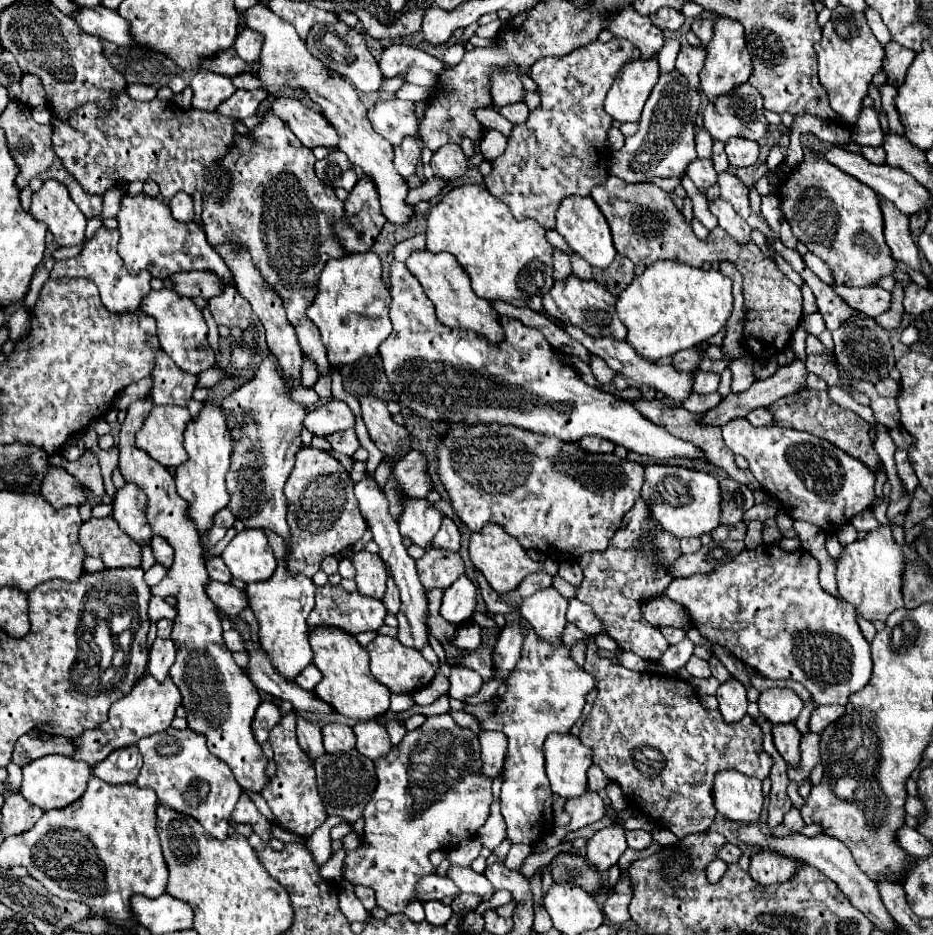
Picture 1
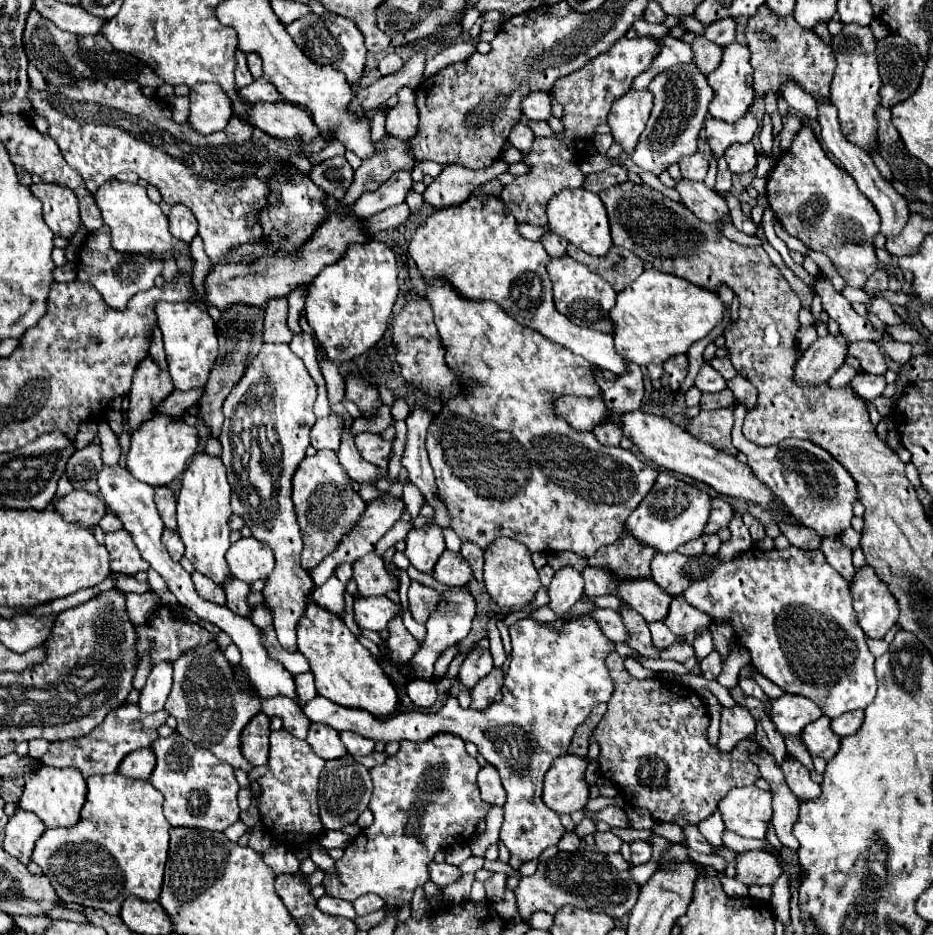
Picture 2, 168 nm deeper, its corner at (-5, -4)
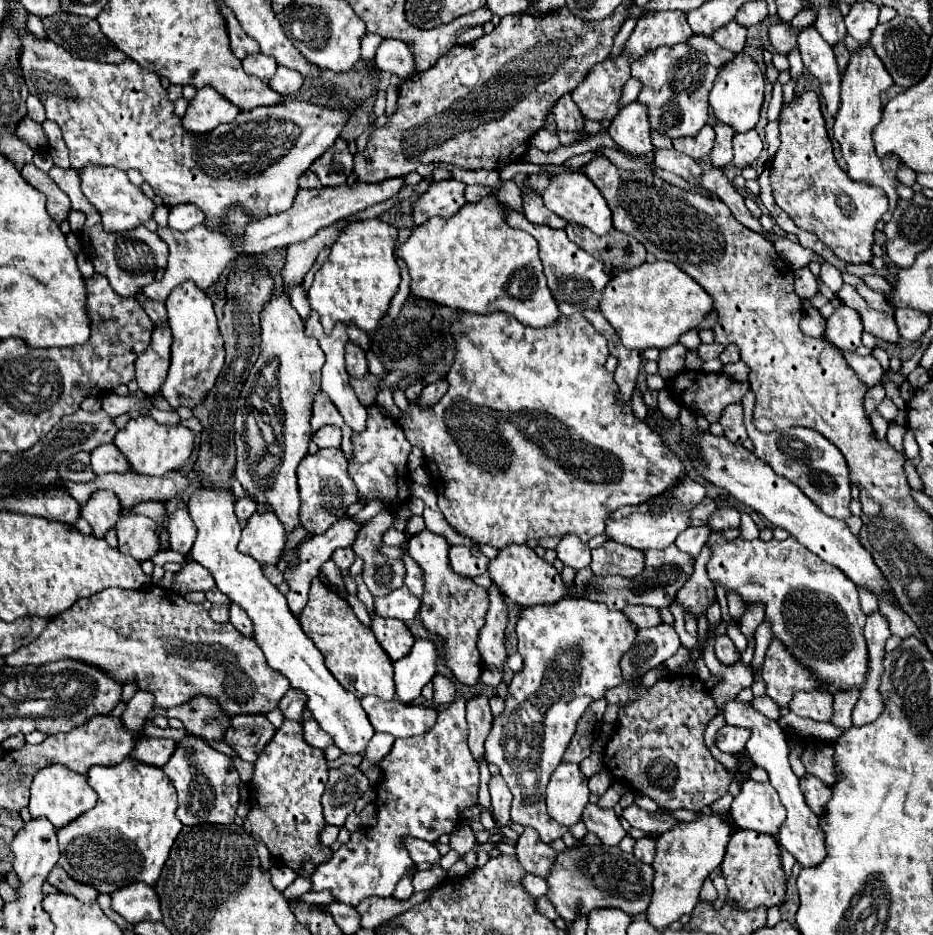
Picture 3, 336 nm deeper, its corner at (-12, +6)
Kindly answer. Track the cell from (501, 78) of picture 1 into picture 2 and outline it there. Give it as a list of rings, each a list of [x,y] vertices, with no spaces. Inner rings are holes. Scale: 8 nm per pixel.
[[[530,93],[522,101],[522,111],[532,121],[548,121],[552,117],[552,103],[548,93]]]

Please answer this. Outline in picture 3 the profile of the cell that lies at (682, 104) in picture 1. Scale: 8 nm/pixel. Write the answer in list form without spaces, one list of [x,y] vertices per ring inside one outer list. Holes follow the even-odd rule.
[[[673,45],[655,49],[647,57],[641,57],[631,65],[631,75],[643,83],[639,101],[649,107],[651,129],[675,137],[695,137],[701,127],[705,127],[709,117],[709,93],[717,77],[717,67],[713,67],[707,57],[689,45]]]

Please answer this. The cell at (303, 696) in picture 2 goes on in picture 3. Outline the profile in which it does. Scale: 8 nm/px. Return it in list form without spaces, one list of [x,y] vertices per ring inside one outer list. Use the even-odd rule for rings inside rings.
[[[289,689],[287,695],[279,701],[279,709],[283,711],[283,715],[293,721],[301,721],[305,707],[307,707],[307,695],[299,689]]]

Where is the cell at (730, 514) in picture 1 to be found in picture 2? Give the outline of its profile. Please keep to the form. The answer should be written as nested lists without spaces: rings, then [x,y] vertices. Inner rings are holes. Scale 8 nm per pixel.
[[[714,497],[714,499],[712,499],[710,517],[708,517],[708,523],[706,523],[706,527],[704,527],[704,533],[716,533],[718,529],[728,527],[728,523],[730,523],[732,517],[734,517],[732,507],[730,507],[724,499]]]

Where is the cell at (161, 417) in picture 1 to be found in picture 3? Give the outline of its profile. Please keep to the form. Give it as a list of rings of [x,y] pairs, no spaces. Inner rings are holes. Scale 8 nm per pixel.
[[[139,415],[137,419],[131,419],[123,429],[119,429],[113,443],[121,449],[123,455],[129,457],[131,467],[137,473],[163,475],[167,471],[181,469],[187,463],[187,459],[191,457],[193,447],[195,447],[193,441],[195,441],[195,433],[181,423],[163,425],[163,423],[157,423],[151,415]]]

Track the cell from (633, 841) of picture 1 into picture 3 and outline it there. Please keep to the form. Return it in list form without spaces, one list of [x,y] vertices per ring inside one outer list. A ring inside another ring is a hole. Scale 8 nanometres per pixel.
[[[643,837],[635,843],[635,857],[639,857],[639,861],[643,863],[653,863],[655,857],[655,839],[651,837]]]

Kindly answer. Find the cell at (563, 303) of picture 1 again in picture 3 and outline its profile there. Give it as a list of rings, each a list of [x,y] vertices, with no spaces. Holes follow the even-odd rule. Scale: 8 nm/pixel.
[[[507,209],[507,223],[511,227],[519,227],[527,233],[531,233],[539,241],[539,255],[543,257],[545,265],[545,275],[547,275],[547,285],[559,305],[559,311],[563,315],[571,313],[585,313],[585,311],[599,311],[599,301],[603,297],[603,289],[609,283],[609,275],[603,271],[603,263],[591,257],[587,251],[577,247],[573,241],[569,241],[565,231],[543,227],[543,225],[533,225],[529,223],[521,213],[515,213]]]

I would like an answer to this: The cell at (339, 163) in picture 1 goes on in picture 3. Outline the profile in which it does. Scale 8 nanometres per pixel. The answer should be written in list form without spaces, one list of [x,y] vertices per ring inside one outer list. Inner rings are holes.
[[[339,137],[335,145],[311,165],[311,171],[319,177],[321,185],[345,185],[353,173],[353,155],[349,153],[347,143]]]

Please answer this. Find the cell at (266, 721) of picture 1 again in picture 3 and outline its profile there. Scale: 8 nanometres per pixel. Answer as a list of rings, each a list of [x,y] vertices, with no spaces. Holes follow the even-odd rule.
[[[239,715],[233,717],[227,729],[227,745],[233,747],[241,759],[255,763],[263,745],[275,735],[273,723],[265,715]]]

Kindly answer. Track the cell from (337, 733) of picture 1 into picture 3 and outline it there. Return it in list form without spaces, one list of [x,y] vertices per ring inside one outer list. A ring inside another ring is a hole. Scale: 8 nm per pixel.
[[[309,709],[303,711],[303,731],[305,731],[305,733],[303,733],[305,741],[307,741],[311,747],[325,749],[325,747],[333,745],[333,737],[327,735],[327,733],[319,727],[319,723],[315,721],[315,717],[313,717],[313,713],[311,713]]]

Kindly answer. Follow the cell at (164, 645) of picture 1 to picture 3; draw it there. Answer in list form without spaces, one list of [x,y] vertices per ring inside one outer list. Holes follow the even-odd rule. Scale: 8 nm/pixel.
[[[137,691],[135,697],[127,703],[125,713],[121,715],[123,723],[131,731],[139,731],[143,721],[155,711],[155,695],[151,691]]]

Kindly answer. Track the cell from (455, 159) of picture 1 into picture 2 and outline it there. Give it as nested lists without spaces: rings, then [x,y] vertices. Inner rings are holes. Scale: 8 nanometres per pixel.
[[[496,161],[486,169],[480,171],[472,171],[460,165],[448,165],[444,167],[444,171],[440,173],[438,179],[434,179],[426,191],[422,193],[424,203],[436,207],[436,209],[444,209],[444,207],[454,207],[464,203],[480,185],[496,179],[498,175],[508,171],[508,163],[506,161]]]

